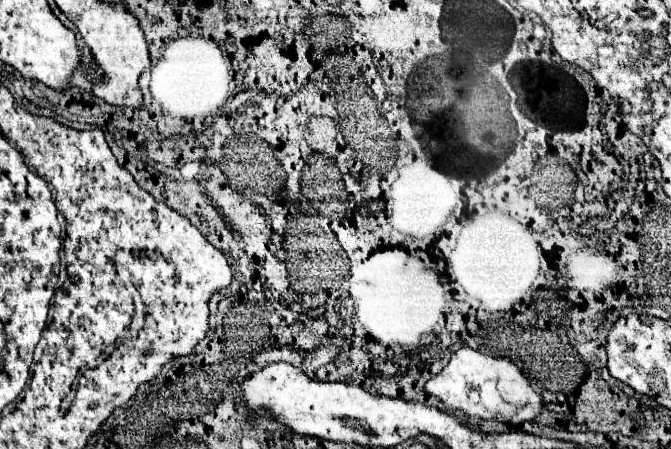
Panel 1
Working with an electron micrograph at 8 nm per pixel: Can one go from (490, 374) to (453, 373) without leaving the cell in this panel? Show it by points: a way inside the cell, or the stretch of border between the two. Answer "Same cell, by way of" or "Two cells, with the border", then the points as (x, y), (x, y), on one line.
Same cell, by way of (471, 369)

